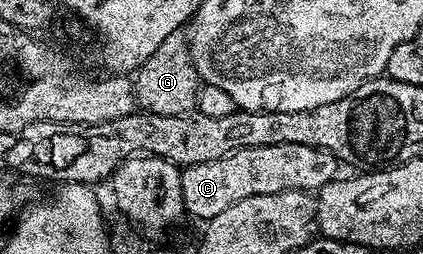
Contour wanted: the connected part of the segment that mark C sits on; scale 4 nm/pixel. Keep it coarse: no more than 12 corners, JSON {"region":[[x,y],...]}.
{"region":[[257,145],[181,171],[200,221],[282,191],[318,192],[340,174],[313,145]]}

